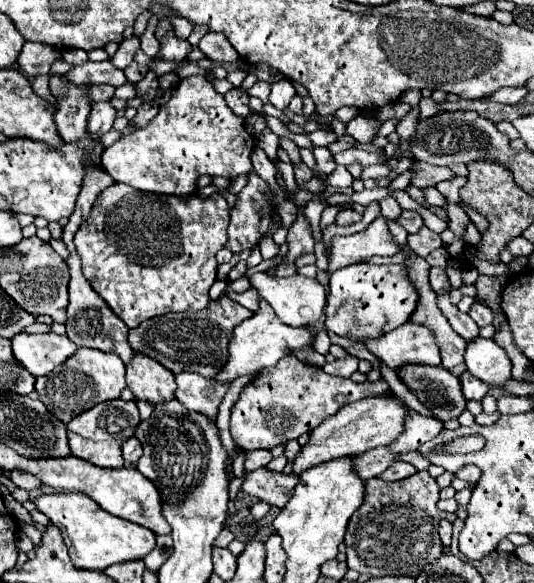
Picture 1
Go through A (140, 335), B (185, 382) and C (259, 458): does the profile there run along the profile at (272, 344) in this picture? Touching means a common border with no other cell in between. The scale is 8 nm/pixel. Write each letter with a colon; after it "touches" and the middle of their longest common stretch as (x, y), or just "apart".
A: touches (229, 342)
B: touches (219, 382)
C: apart

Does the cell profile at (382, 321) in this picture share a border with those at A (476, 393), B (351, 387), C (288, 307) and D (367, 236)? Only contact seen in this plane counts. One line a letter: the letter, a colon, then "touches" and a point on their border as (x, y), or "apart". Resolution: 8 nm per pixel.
A: apart
B: apart
C: touches (326, 303)
D: touches (345, 266)

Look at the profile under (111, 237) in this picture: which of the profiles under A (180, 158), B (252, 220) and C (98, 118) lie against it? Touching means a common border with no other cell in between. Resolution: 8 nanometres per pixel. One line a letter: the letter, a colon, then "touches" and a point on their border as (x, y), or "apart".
A: touches (153, 192)
B: touches (227, 228)
C: apart

